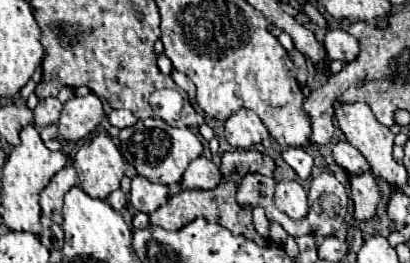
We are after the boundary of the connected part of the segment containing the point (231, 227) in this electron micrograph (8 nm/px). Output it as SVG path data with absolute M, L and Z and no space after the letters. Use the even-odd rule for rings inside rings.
M225 182L213 190L181 190L179 194L171 196L169 202L165 206L161 206L159 210L155 210L149 218L151 224L157 224L165 230L181 230L183 226L187 226L189 222L193 222L195 218L205 218L207 222L215 222L221 224L223 228L227 228L231 234L239 236L243 234L247 240L253 240L259 246L267 246L267 240L261 238L255 228L253 228L253 220L251 220L251 210L249 208L241 208L235 202L235 186L233 182Z

